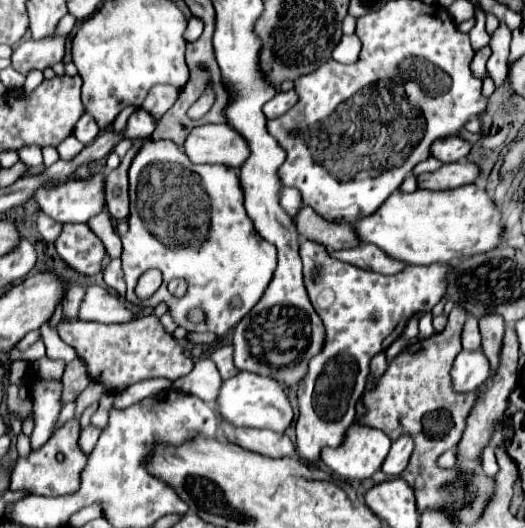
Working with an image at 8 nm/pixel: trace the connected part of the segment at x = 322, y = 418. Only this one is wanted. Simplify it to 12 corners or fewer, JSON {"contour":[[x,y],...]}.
{"contour":[[300,245],[326,345],[296,455],[342,445],[370,359],[432,311],[450,265],[380,275]]}

